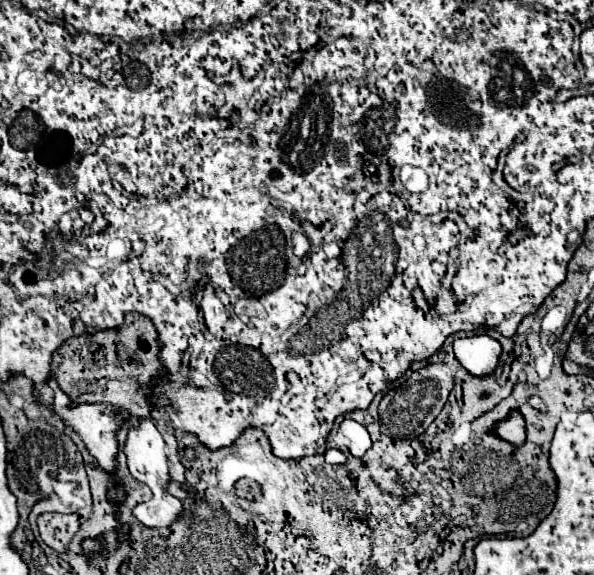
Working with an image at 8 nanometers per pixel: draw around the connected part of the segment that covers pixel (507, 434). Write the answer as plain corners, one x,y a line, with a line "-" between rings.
512,412
508,420
504,420
504,422
500,422
500,424
496,426
496,432
498,432
504,440
520,446
520,444
524,444
524,438
526,438
524,418
522,418
518,412

